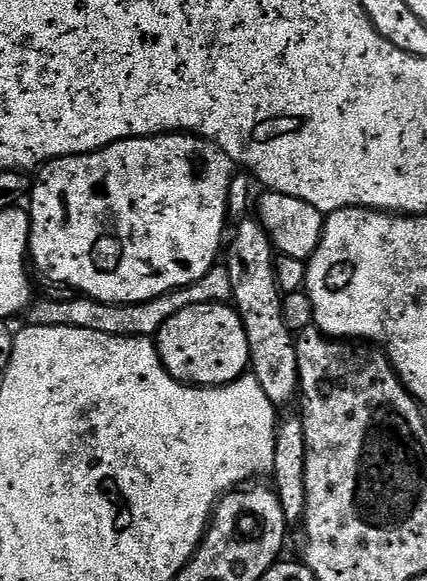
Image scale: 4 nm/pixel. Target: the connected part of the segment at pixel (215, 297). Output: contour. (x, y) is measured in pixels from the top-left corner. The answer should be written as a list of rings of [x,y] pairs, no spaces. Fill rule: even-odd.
[[[216,264],[200,280],[188,284],[182,290],[156,296],[140,304],[104,304],[95,298],[70,296],[67,302],[57,302],[54,298],[31,301],[24,311],[25,321],[32,326],[67,326],[68,328],[88,328],[88,332],[104,332],[108,336],[121,338],[148,338],[157,335],[158,329],[176,312],[192,308],[196,304],[229,303],[232,299],[232,280],[228,280],[225,265]]]

